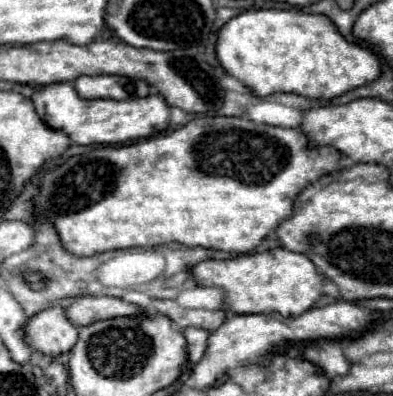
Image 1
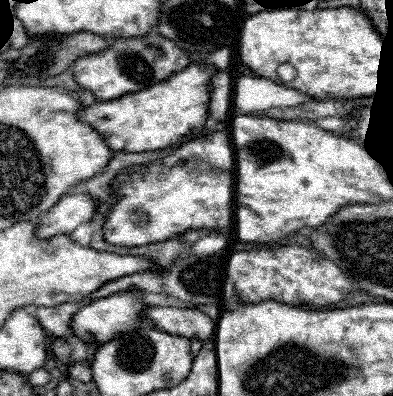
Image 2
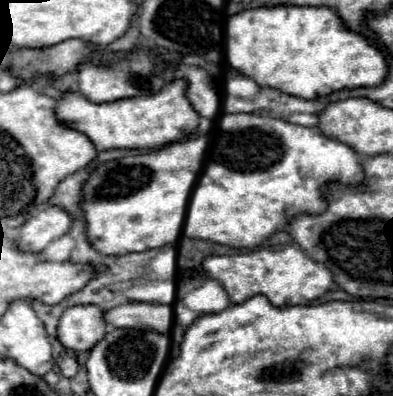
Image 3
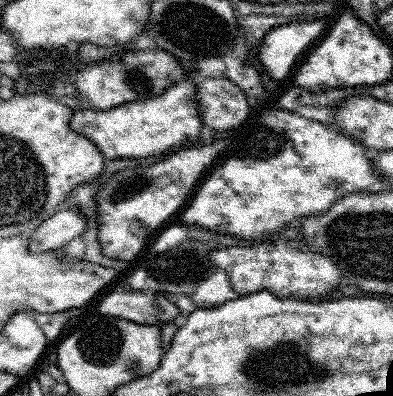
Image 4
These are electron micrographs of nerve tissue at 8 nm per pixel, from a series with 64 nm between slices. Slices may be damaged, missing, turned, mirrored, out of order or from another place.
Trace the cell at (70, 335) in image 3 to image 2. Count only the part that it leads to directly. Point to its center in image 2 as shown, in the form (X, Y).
(94, 324)

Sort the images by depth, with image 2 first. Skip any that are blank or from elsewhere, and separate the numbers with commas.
2, 4, 3, 1

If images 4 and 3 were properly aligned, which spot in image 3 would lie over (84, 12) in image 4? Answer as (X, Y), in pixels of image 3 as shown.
(84, 8)

